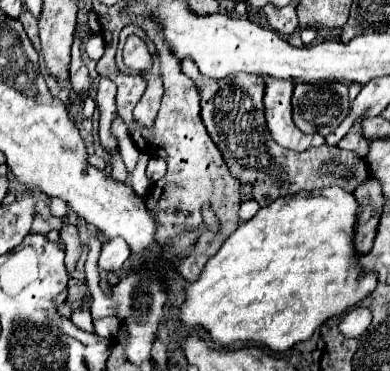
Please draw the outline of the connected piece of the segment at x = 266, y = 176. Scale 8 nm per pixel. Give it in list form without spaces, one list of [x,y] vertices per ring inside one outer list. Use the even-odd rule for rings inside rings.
[[[192,60],[182,62],[182,72],[196,84],[200,102],[202,102],[202,120],[204,126],[222,152],[222,158],[226,160],[226,166],[230,172],[242,182],[252,184],[252,198],[260,206],[268,206],[280,196],[294,196],[304,190],[316,190],[324,186],[338,184],[346,188],[348,192],[354,192],[354,188],[370,178],[370,168],[366,164],[366,176],[364,176],[364,158],[354,154],[352,150],[342,150],[338,146],[320,146],[312,148],[308,152],[294,152],[278,146],[278,142],[272,138],[266,118],[264,118],[264,80],[254,78],[250,74],[240,74],[236,78],[224,78],[224,80],[212,80],[198,72],[198,68],[192,64]],[[326,160],[336,160],[346,166],[354,166],[356,174],[354,180],[342,180],[336,176],[324,176],[320,174],[320,166]]]

